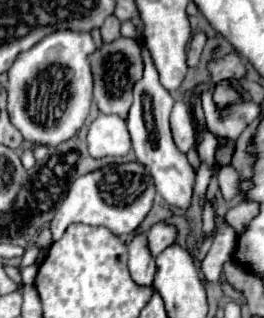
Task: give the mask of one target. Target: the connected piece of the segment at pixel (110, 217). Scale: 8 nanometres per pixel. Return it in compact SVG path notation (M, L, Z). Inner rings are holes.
M126 162L126 164L108 164L104 168L92 170L84 176L78 176L70 190L62 196L56 204L54 218L50 222L52 230L52 242L58 240L66 226L72 222L82 222L90 226L106 226L108 230L116 232L118 236L134 232L146 214L152 208L156 196L156 186L148 170L138 162Z

